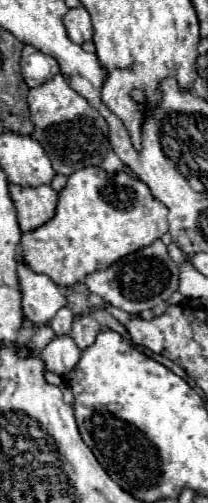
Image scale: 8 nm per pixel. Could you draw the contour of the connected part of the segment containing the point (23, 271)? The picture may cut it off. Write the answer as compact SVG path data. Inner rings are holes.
M17 256L17 276L25 318L45 326L55 312L67 304L63 290L59 290L59 286L47 274L35 274L29 266L25 266L21 256Z

